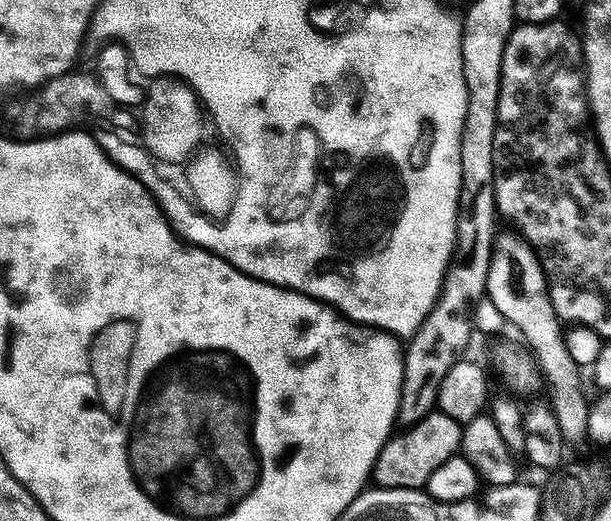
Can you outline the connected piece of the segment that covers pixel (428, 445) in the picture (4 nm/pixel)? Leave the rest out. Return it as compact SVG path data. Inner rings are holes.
M438 409L419 421L402 426L383 445L373 466L372 482L387 489L424 488L435 469L462 450L462 428L462 424Z

